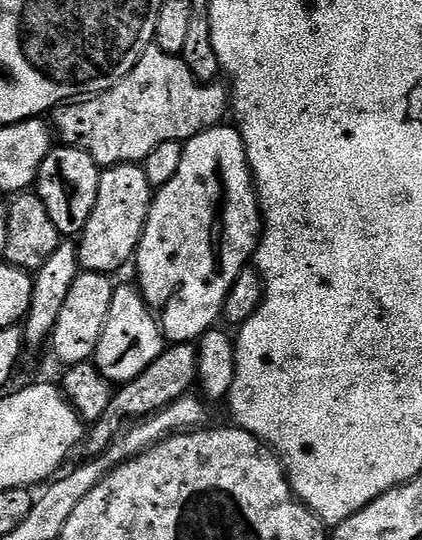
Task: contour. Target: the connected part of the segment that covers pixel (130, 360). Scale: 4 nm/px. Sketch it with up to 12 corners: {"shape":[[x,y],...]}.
{"shape":[[118,285],[92,356],[114,384],[165,350],[136,285]]}

